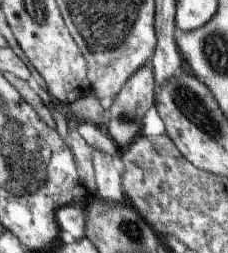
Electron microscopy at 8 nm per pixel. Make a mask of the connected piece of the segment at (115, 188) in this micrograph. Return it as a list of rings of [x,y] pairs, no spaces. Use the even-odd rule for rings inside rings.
[[[92,149],[94,172],[96,175],[97,197],[109,203],[121,204],[125,199],[122,186],[122,172],[119,170],[118,161]]]

